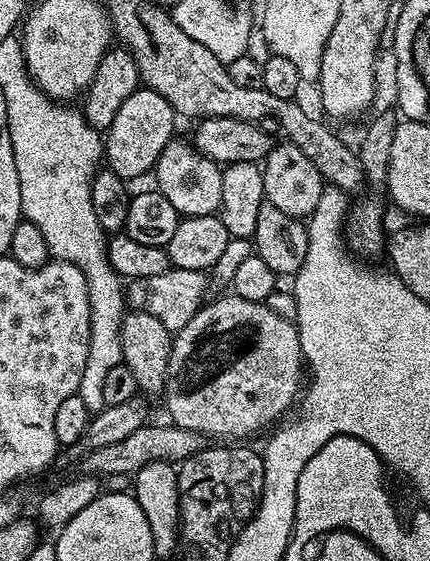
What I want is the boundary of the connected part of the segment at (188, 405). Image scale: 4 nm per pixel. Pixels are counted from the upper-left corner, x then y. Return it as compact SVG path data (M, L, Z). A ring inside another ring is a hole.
M234 296L208 301L174 335L167 373L167 414L174 425L210 434L247 434L258 426L267 426L274 418L282 419L291 405L296 405L299 377L305 374L305 359L299 327L290 317L270 310L267 302L241 300Z

